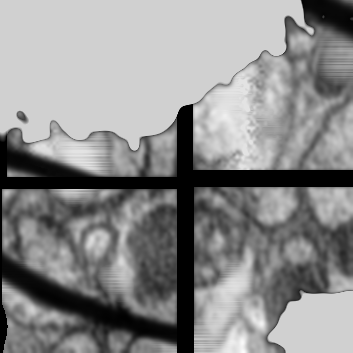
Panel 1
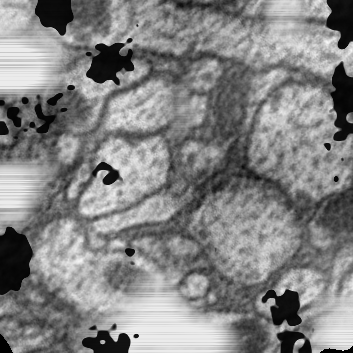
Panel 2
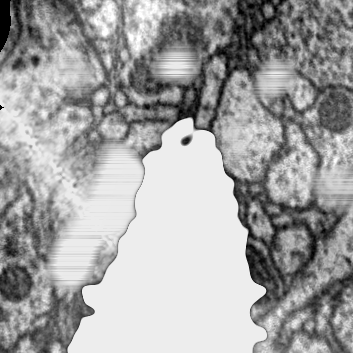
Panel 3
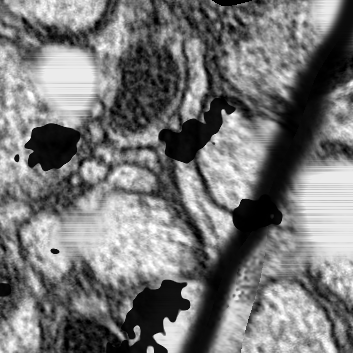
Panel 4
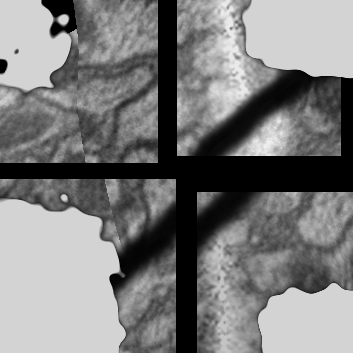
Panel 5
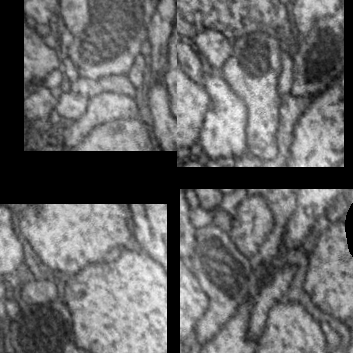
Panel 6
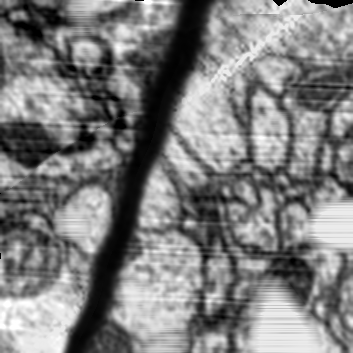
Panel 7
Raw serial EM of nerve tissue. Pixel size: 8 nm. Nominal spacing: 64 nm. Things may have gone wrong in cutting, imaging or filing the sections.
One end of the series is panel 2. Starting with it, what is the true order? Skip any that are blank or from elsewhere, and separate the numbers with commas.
2, 5, 3, 6, 4, 7, 1

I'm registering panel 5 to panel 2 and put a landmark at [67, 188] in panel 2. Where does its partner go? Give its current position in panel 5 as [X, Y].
[127, 232]

